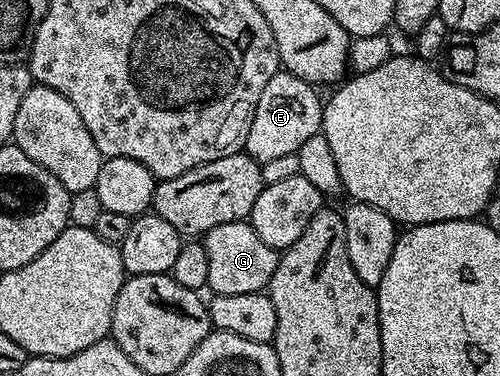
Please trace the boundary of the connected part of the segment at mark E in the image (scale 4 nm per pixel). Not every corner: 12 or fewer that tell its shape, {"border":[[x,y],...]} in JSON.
{"border":[[281,70],[266,82],[244,152],[296,155],[324,122],[317,89]]}

